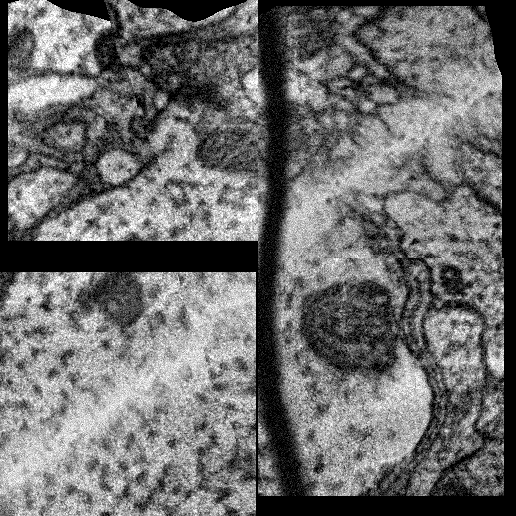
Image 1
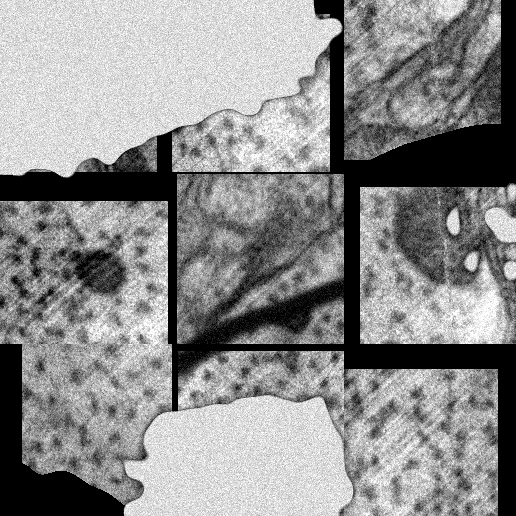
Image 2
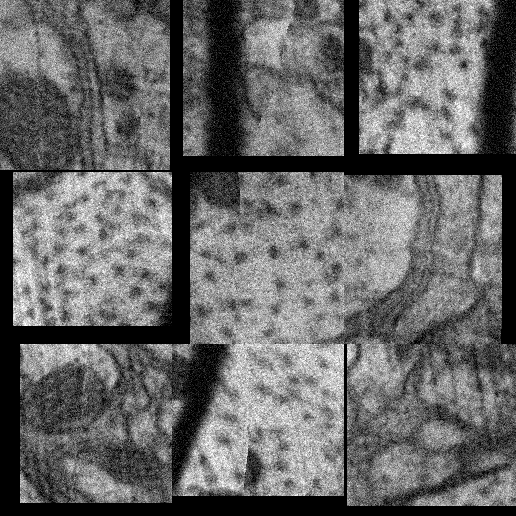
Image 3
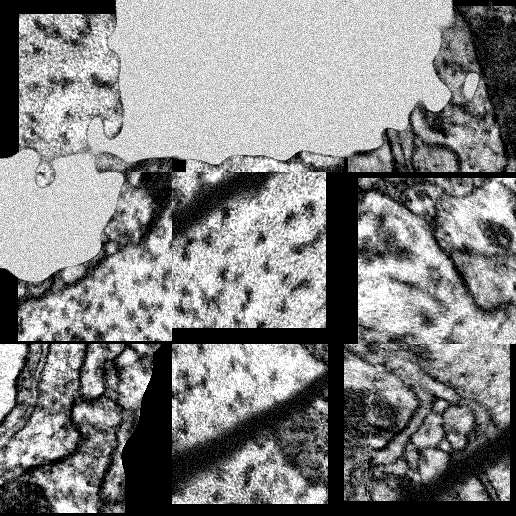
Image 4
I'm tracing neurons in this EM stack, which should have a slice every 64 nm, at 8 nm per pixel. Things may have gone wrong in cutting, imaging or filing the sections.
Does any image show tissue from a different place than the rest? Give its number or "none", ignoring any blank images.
none

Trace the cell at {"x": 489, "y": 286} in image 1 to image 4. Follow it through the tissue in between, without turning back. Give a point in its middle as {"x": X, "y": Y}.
{"x": 453, "y": 111}

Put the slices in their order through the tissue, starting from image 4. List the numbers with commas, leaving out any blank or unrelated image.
4, 3, 2, 1

